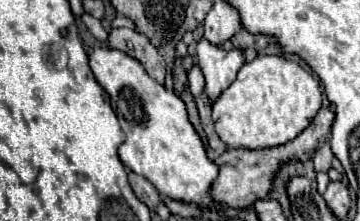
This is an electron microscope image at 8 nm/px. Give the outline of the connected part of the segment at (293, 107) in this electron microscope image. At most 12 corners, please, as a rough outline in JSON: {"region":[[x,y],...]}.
{"region":[[247,61],[213,103],[229,149],[269,149],[321,109],[317,75]]}

